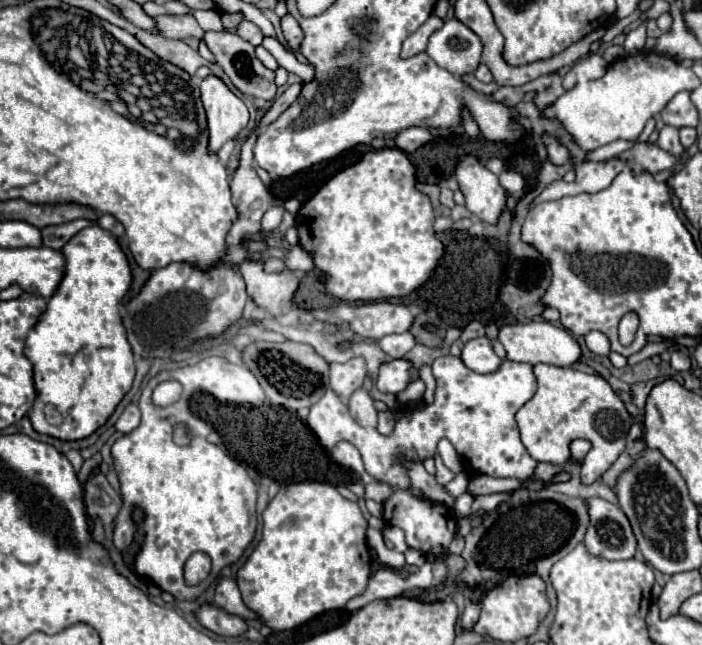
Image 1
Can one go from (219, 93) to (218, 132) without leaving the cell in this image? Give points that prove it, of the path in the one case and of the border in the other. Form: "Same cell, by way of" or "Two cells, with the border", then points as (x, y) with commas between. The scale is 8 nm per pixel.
Same cell, by way of (215, 115)

